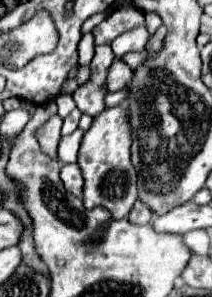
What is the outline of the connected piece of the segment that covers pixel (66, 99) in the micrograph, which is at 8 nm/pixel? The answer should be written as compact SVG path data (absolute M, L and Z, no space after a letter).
M62 96L60 100L56 100L56 104L58 104L58 116L60 116L60 118L66 118L66 116L76 108L72 96Z

